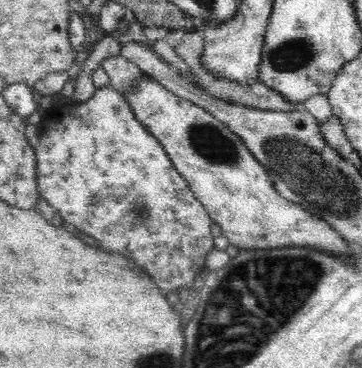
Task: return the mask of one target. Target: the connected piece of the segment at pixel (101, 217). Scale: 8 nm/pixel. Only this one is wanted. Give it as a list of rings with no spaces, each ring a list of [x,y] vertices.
[[[112,85],[96,89],[93,96],[86,102],[64,102],[54,104],[43,113],[42,123],[38,126],[40,141],[38,146],[33,147],[36,156],[35,163],[37,175],[37,187],[41,193],[41,198],[46,199],[48,204],[52,205],[63,218],[64,221],[71,223],[75,228],[80,230],[82,234],[90,236],[98,242],[100,250],[110,251],[110,253],[118,253],[126,259],[132,261],[137,267],[144,269],[148,275],[152,275],[152,279],[156,281],[156,285],[160,287],[160,291],[164,291],[164,295],[170,295],[174,291],[180,291],[182,287],[193,289],[196,279],[205,271],[206,257],[208,253],[215,249],[215,238],[212,237],[210,226],[211,218],[207,210],[203,207],[194,192],[190,189],[188,182],[179,174],[175,168],[173,161],[165,152],[162,144],[156,139],[135,117],[129,103],[124,95],[114,89]]]

